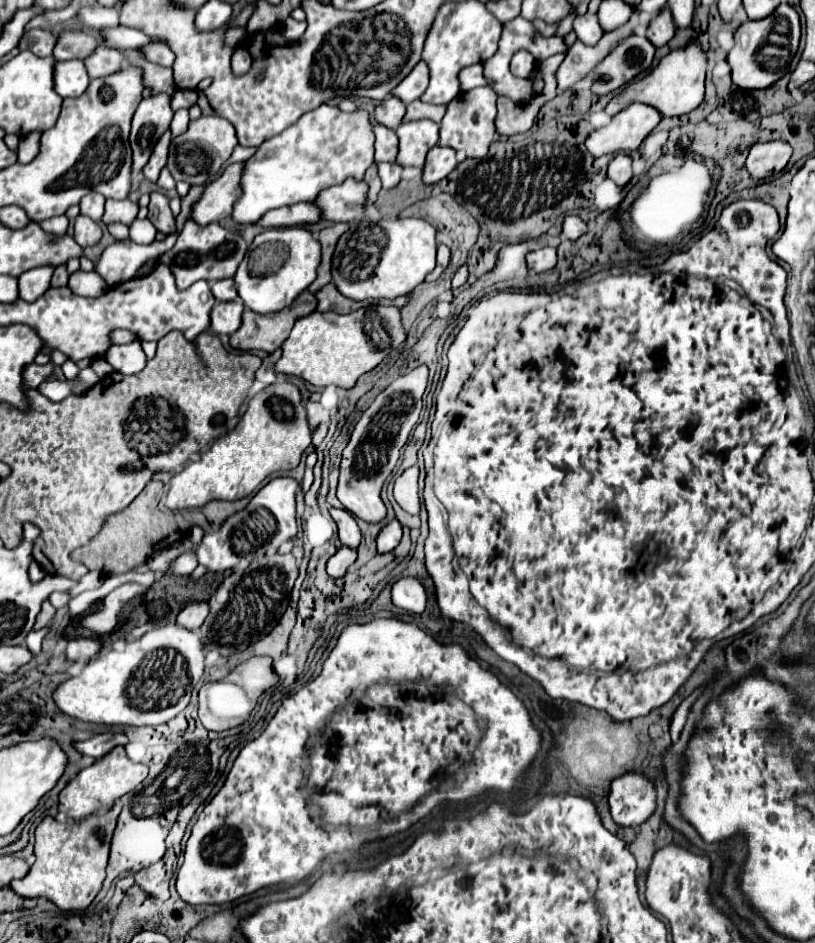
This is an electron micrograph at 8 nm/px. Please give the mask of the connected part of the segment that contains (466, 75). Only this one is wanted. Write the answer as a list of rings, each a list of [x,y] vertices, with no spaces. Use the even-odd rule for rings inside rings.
[[[473,64],[465,70],[461,70],[459,78],[461,78],[461,90],[471,90],[477,86],[489,86],[489,82],[485,82],[485,78],[483,78],[483,66],[481,64]]]

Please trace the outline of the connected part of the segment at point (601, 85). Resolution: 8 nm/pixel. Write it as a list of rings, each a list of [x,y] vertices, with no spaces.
[[[629,36],[617,44],[593,70],[593,92],[611,94],[645,72],[655,56],[655,46],[645,36]]]

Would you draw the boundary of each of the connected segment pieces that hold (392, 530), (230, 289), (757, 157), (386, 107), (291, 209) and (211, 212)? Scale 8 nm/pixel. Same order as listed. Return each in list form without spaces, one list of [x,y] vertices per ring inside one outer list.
[[[391,520],[389,524],[385,524],[377,536],[377,552],[385,554],[391,552],[393,548],[397,548],[401,540],[401,524],[397,520]]]
[[[219,280],[219,282],[215,282],[211,286],[211,292],[213,292],[215,300],[219,300],[219,302],[229,302],[229,300],[237,298],[237,290],[235,290],[233,280]]]
[[[783,140],[753,144],[745,168],[753,178],[769,178],[773,174],[779,174],[789,164],[791,156],[793,148]]]
[[[389,96],[375,106],[373,120],[377,124],[383,124],[383,126],[391,128],[391,130],[397,130],[397,126],[403,122],[403,114],[405,114],[405,104],[401,100]]]
[[[297,202],[293,206],[277,208],[267,212],[259,226],[261,228],[285,228],[285,226],[305,226],[317,224],[321,220],[321,208],[315,202]]]
[[[231,164],[221,178],[217,178],[213,184],[209,184],[199,200],[191,206],[189,218],[197,222],[197,226],[207,226],[211,222],[219,222],[231,214],[233,202],[237,200],[239,190],[239,180],[241,180],[241,164]]]

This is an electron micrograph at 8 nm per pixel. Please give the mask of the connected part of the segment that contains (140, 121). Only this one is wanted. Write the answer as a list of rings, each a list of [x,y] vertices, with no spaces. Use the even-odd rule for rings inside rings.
[[[157,94],[141,100],[133,124],[131,124],[131,150],[133,150],[133,172],[141,172],[147,164],[153,146],[161,138],[165,130],[169,130],[169,122],[173,118],[169,96]]]

